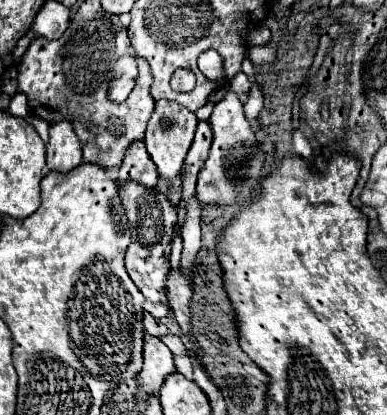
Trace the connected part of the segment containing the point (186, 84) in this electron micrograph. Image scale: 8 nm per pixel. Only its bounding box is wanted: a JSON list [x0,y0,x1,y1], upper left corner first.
[172,68,196,90]

